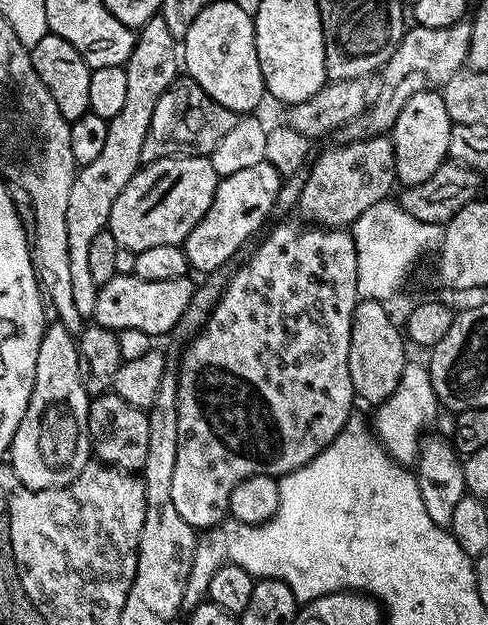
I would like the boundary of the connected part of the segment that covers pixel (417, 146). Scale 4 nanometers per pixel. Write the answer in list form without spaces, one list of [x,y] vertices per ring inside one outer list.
[[[440,91],[417,92],[417,96],[409,96],[409,100],[405,100],[405,108],[401,108],[394,126],[389,131],[395,153],[395,176],[403,186],[429,180],[433,172],[437,172],[437,168],[441,168],[444,162],[448,161],[449,132],[452,125]]]

